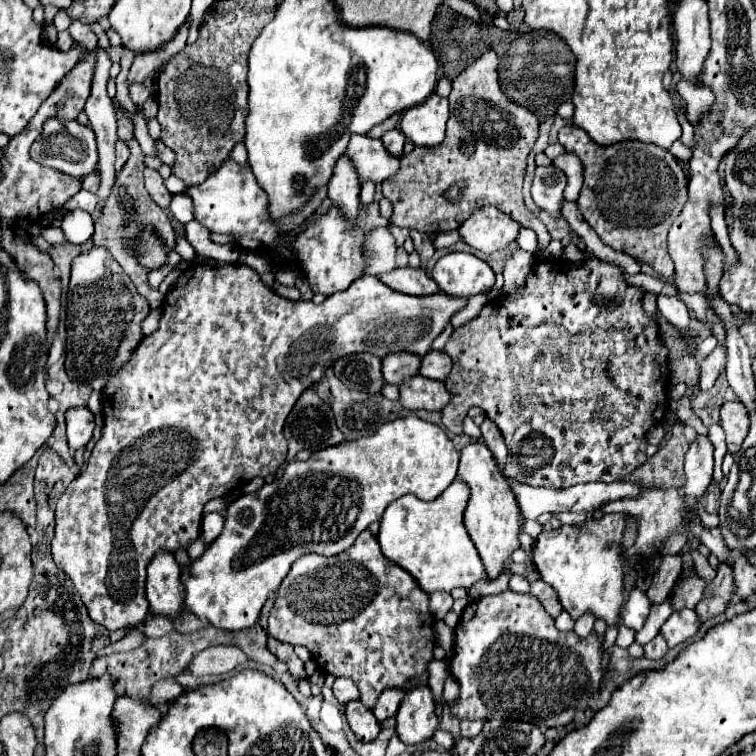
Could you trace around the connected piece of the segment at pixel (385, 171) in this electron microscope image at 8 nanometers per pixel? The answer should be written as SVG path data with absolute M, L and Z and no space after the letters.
M352 135L344 155L352 161L360 183L384 183L400 171L400 157L392 155L380 139Z

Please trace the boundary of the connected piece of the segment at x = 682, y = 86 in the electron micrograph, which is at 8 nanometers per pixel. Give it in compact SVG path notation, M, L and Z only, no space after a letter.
M682 79L677 85L677 90L682 99L686 101L686 105L688 105L688 121L692 125L714 103L714 95L708 87L700 87Z

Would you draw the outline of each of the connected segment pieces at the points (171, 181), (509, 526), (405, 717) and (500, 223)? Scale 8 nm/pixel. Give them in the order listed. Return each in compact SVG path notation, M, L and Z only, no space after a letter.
M173 174L164 180L164 184L172 194L186 193L187 186L185 183Z
M476 441L476 443L468 443L460 453L462 459L458 467L458 479L462 479L470 487L470 499L464 511L464 525L478 549L478 555L482 557L488 577L496 579L506 569L506 561L510 553L520 547L518 533L520 533L522 515L490 449L484 443Z
M416 687L406 693L396 713L396 735L406 745L424 743L434 737L438 729L434 715L434 699L428 687Z
M486 207L478 209L478 213L472 213L458 233L470 247L482 253L496 253L508 251L516 243L520 229L520 223L512 217L506 217L494 207Z

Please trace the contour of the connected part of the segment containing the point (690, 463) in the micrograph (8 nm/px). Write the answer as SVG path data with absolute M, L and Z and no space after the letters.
M698 435L694 443L690 443L690 449L686 453L686 501L688 505L696 507L696 503L706 493L710 481L712 481L712 469L714 469L714 445L706 435Z

